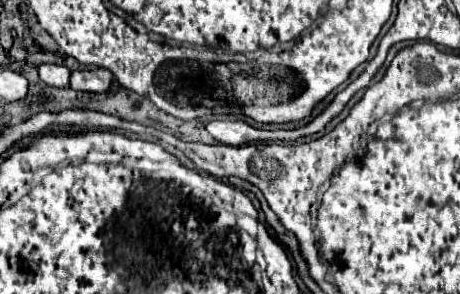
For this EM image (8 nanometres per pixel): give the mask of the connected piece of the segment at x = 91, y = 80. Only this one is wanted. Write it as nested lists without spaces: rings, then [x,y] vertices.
[[[104,68],[72,72],[70,76],[70,88],[82,92],[106,92],[110,88],[110,82],[112,82],[112,74]]]

